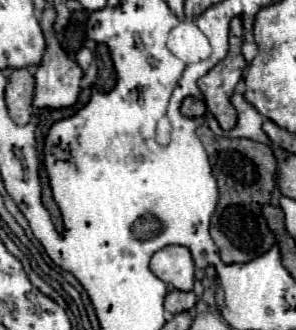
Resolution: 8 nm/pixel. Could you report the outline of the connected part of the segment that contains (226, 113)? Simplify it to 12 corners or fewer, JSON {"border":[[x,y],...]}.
{"border":[[241,18],[231,20],[229,52],[205,76],[199,90],[223,130],[237,112],[229,98],[247,66]]}

